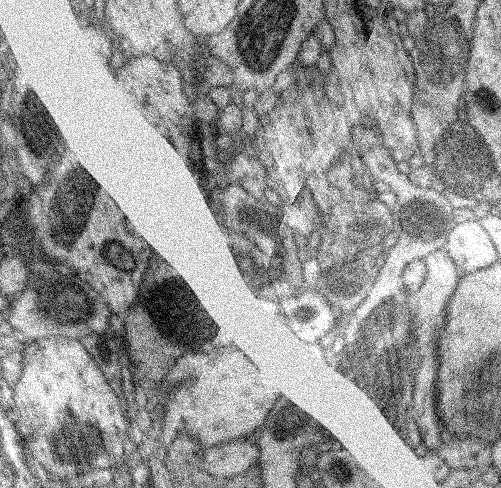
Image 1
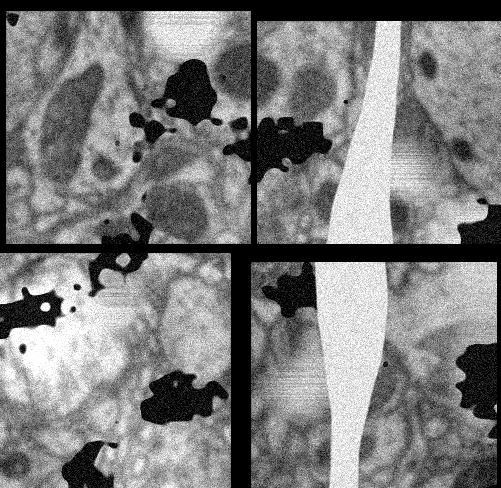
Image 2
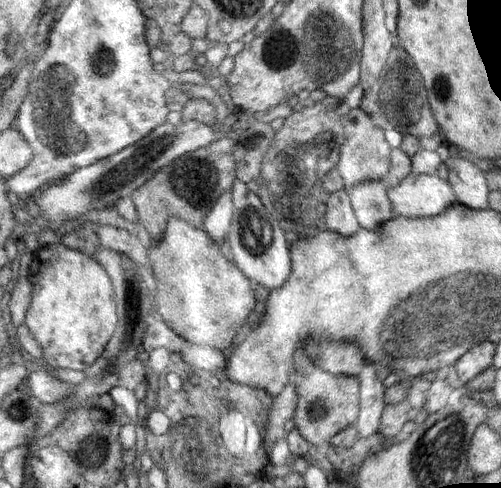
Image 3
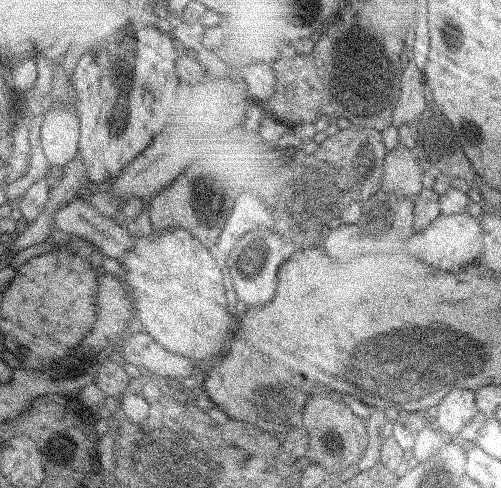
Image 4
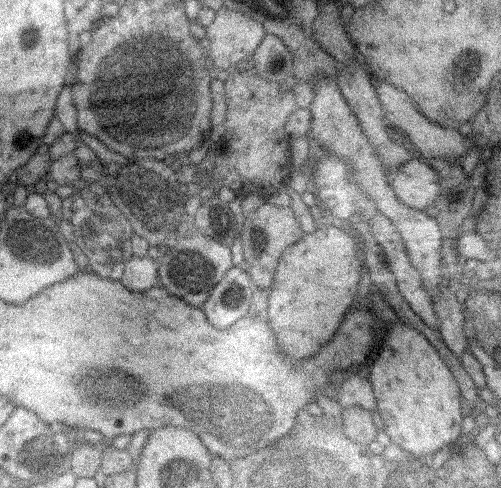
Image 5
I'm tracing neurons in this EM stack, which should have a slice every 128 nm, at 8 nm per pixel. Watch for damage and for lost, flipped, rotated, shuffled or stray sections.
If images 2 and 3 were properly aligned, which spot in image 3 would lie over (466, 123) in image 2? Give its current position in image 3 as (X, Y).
(451, 67)

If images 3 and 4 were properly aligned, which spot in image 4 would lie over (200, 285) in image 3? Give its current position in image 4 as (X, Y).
(198, 301)

